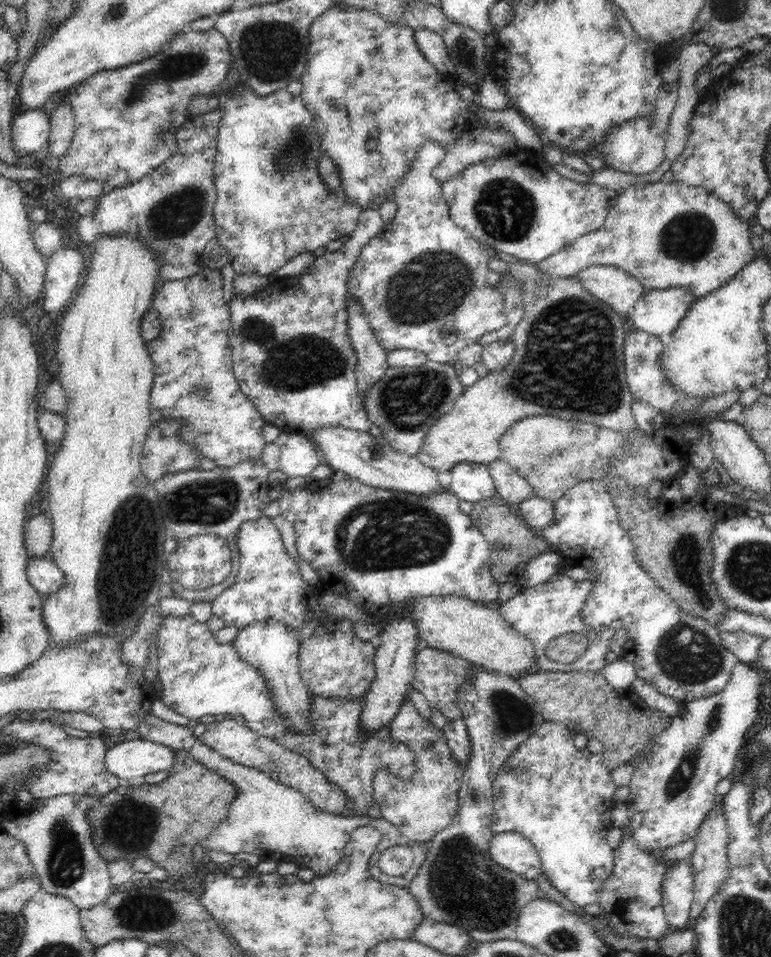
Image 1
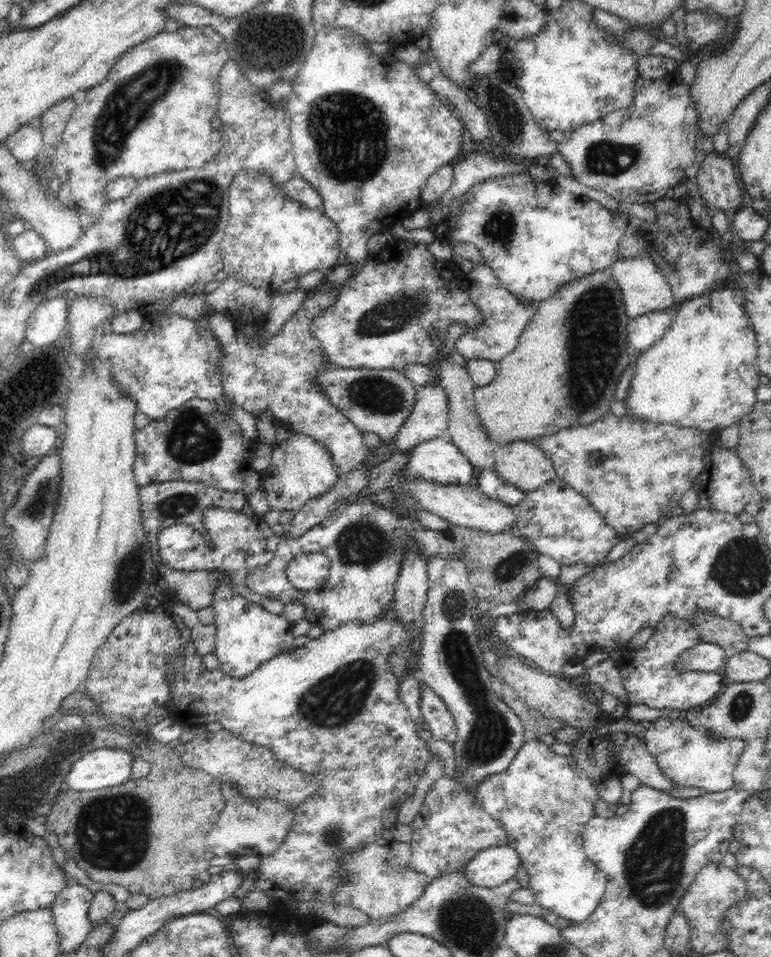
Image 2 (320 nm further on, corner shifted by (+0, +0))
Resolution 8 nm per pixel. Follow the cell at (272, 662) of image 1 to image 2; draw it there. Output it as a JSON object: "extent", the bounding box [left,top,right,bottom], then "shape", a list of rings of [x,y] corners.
{"extent":[211,569,295,680],"shape":[[[216,569],[215,578],[219,582],[217,584],[219,587],[213,590],[211,608],[215,614],[213,625],[217,630],[215,642],[215,653],[219,664],[217,668],[226,676],[238,680],[252,674],[270,658],[292,648],[295,638],[291,633],[292,622],[288,621],[284,615],[273,615],[260,604],[250,602],[234,593],[230,574],[226,571]]]}

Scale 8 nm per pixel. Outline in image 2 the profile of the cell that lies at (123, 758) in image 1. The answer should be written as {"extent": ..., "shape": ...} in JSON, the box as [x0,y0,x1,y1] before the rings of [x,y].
{"extent":[66,748,136,790],"shape":[[[98,748],[74,762],[66,774],[70,790],[100,790],[119,786],[130,779],[136,756],[130,750]]]}

